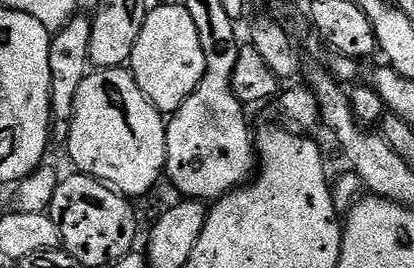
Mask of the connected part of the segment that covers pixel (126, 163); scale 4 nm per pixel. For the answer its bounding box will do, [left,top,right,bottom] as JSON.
[65,67,167,198]

